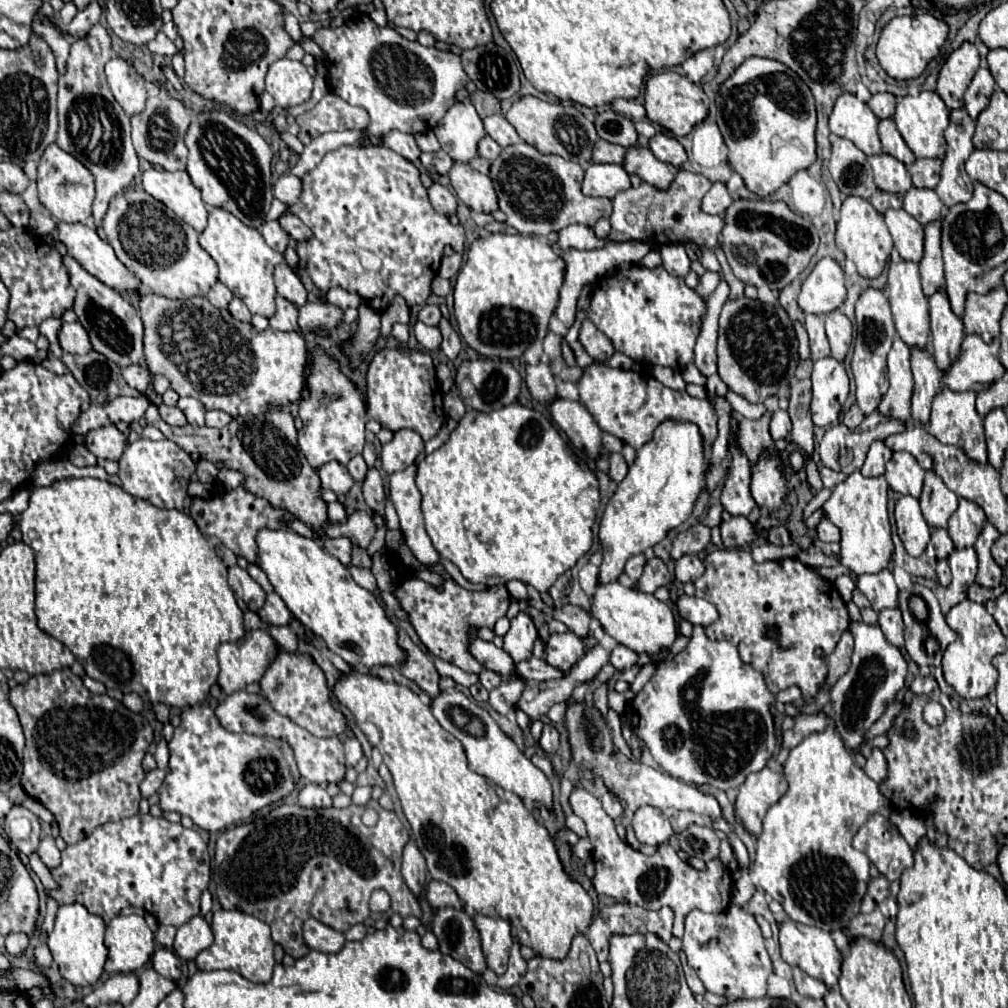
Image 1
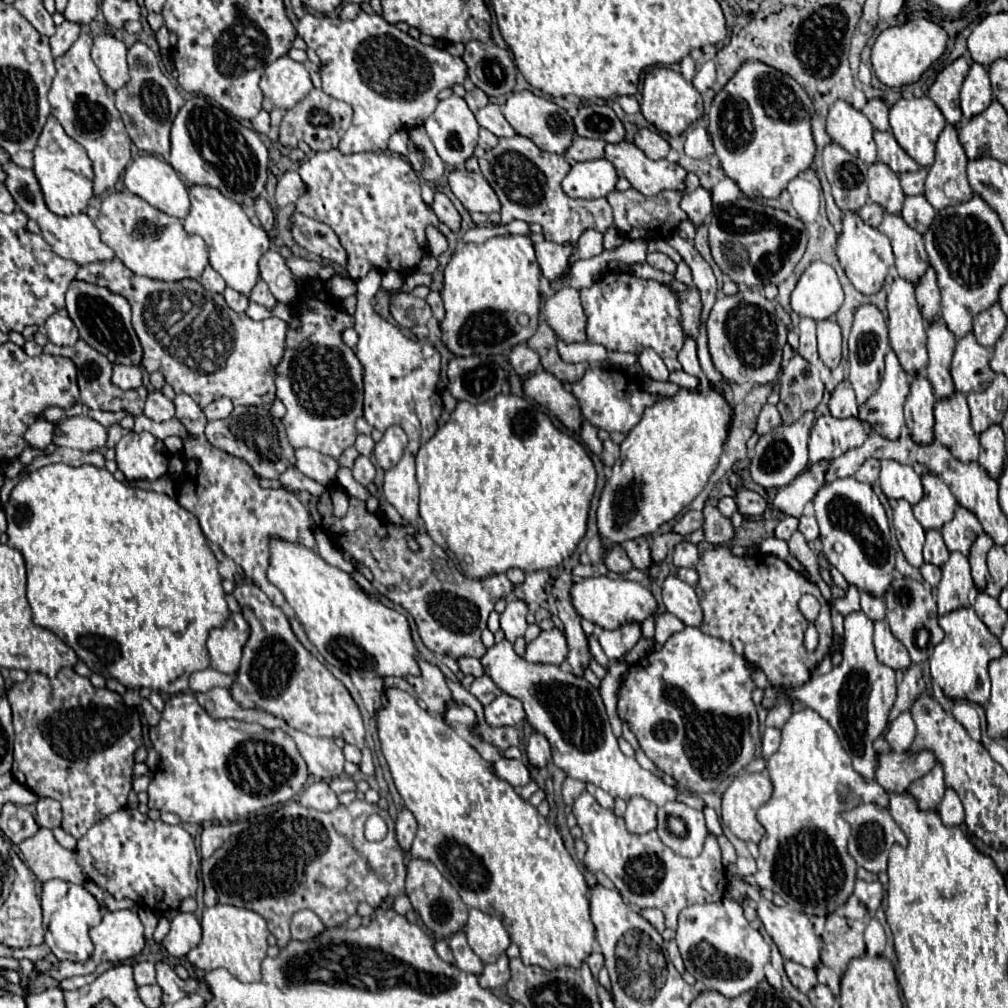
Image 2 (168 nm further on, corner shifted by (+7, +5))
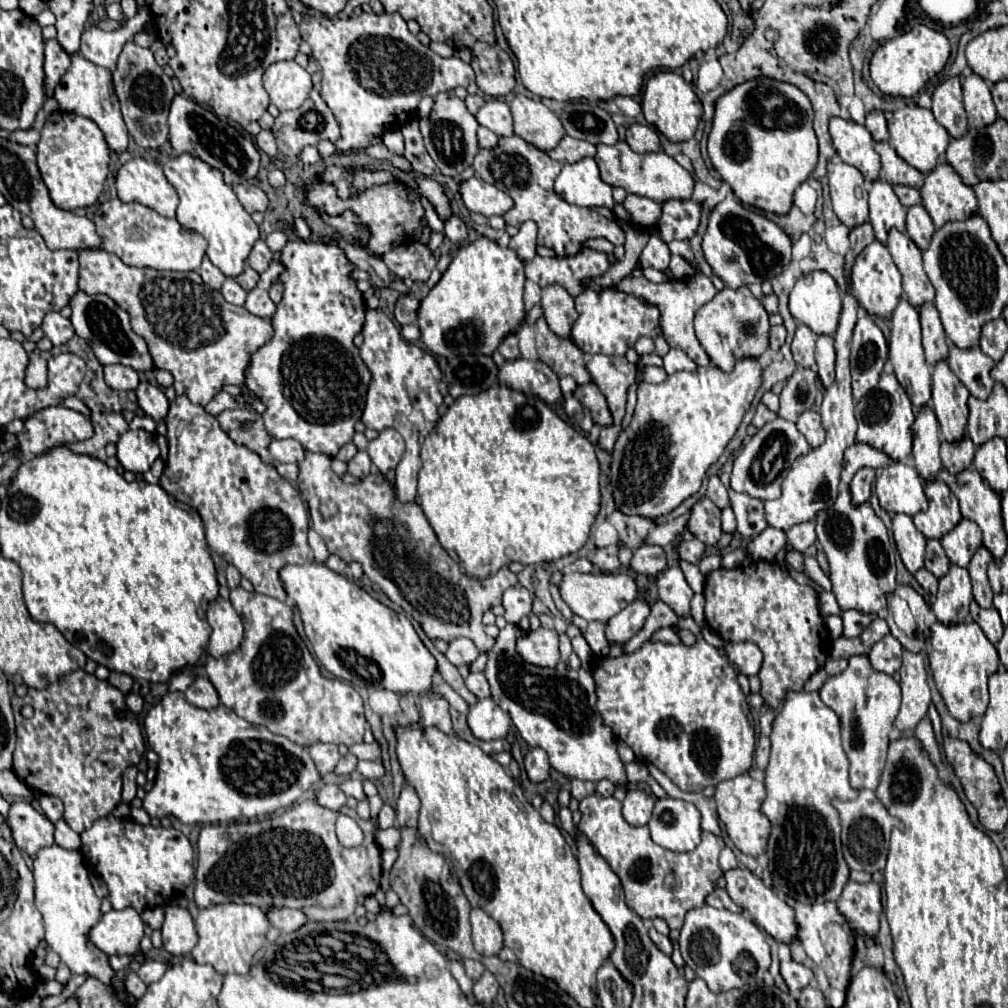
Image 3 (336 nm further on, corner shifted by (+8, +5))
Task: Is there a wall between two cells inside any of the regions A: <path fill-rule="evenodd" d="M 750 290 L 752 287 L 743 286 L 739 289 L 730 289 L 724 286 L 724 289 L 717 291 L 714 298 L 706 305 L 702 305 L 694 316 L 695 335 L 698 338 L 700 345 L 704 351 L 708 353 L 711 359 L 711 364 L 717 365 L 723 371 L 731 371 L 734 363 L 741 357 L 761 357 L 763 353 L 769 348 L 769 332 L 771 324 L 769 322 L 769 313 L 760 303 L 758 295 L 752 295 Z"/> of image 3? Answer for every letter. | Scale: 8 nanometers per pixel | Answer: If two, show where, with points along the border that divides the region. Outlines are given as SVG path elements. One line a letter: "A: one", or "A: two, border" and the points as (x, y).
A: one

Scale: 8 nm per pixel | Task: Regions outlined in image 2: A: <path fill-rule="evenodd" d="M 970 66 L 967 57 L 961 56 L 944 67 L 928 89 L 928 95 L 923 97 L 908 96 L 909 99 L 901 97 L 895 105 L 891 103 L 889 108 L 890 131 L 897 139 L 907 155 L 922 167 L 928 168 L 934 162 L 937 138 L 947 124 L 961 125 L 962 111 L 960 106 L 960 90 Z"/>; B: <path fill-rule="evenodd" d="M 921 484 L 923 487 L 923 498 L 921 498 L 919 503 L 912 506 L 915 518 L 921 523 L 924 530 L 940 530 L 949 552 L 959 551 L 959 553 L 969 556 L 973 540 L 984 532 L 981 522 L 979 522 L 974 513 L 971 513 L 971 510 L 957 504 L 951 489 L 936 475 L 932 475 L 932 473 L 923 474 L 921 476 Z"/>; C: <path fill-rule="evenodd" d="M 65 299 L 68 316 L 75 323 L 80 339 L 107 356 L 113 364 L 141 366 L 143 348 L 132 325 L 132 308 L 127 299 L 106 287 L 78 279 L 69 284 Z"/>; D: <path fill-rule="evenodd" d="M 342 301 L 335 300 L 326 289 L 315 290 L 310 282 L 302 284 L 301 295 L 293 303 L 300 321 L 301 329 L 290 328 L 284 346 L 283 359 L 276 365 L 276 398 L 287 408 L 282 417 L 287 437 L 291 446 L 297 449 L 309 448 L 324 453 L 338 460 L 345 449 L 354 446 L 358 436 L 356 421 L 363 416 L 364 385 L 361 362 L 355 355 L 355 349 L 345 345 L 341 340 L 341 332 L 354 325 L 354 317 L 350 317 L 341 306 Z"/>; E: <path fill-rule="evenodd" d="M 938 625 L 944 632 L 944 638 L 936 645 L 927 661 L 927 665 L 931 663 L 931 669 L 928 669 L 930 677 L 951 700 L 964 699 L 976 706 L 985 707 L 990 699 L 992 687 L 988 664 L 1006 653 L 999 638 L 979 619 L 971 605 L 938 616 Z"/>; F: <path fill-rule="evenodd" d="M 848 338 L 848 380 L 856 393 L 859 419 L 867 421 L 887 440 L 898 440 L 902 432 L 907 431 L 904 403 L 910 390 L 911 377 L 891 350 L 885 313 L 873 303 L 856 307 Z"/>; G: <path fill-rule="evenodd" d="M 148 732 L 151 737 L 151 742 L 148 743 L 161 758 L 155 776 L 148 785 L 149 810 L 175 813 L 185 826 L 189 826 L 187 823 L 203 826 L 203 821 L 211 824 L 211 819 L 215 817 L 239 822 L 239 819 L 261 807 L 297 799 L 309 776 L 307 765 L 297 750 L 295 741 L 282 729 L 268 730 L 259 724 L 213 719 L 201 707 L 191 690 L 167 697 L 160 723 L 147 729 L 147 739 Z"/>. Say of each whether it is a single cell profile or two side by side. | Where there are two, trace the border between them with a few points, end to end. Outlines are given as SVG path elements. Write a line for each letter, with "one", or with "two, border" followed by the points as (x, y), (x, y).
A: two, border (928, 95), (940, 110), (947, 123)
B: two, border (958, 506), (954, 509), (952, 517), (940, 530)
C: one
D: one
E: one
F: two, border (890, 350), (883, 359), (883, 371), (879, 386), (858, 406)
G: one

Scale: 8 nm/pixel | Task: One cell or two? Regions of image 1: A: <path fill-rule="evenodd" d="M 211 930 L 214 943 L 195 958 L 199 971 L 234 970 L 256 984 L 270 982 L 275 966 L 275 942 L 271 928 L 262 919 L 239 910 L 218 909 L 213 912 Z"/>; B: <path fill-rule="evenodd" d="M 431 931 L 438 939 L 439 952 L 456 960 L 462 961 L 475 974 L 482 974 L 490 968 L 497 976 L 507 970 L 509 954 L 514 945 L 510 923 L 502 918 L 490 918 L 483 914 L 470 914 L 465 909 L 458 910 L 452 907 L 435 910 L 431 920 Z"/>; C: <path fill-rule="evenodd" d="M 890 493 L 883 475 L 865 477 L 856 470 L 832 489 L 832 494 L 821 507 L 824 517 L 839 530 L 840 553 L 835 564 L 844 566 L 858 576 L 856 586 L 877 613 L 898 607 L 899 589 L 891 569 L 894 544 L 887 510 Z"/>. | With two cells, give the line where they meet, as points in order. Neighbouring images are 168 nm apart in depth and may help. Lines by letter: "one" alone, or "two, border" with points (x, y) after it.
A: one
B: two, border (473, 916), (472, 920), (479, 933), (481, 952), (487, 966)
C: two, border (890, 568), (885, 567), (876, 573), (862, 573), (858, 577)

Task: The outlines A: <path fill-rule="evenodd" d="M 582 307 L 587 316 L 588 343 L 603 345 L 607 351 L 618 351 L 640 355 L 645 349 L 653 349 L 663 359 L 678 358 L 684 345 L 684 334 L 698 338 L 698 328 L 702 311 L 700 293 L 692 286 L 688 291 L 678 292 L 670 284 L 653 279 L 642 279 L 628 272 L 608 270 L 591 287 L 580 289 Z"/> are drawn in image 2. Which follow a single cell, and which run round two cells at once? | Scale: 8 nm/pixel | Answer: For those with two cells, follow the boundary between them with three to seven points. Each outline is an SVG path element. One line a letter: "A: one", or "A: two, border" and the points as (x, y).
A: two, border (678, 292), (679, 312), (684, 333)

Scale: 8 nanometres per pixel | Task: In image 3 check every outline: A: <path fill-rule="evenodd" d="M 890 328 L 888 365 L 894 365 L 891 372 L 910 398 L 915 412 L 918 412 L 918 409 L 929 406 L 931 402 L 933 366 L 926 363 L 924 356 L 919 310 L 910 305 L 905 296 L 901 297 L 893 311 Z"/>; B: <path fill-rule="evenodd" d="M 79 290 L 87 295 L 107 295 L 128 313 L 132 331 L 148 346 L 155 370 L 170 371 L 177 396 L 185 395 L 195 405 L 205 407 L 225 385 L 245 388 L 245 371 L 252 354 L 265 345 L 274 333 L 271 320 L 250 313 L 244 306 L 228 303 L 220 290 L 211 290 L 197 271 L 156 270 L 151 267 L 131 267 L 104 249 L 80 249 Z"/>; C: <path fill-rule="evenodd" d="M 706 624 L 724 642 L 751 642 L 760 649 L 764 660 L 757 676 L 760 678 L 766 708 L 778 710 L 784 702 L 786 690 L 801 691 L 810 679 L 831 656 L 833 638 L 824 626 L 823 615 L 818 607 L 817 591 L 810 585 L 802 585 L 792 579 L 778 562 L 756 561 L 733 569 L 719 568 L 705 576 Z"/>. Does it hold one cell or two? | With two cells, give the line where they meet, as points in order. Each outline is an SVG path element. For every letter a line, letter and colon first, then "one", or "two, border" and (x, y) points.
A: one
B: one
C: one

